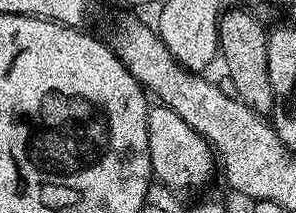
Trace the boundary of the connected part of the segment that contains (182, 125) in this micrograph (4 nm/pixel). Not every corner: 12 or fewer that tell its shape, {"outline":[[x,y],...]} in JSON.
{"outline":[[166,105],[149,109],[153,177],[204,185],[212,146]]}

